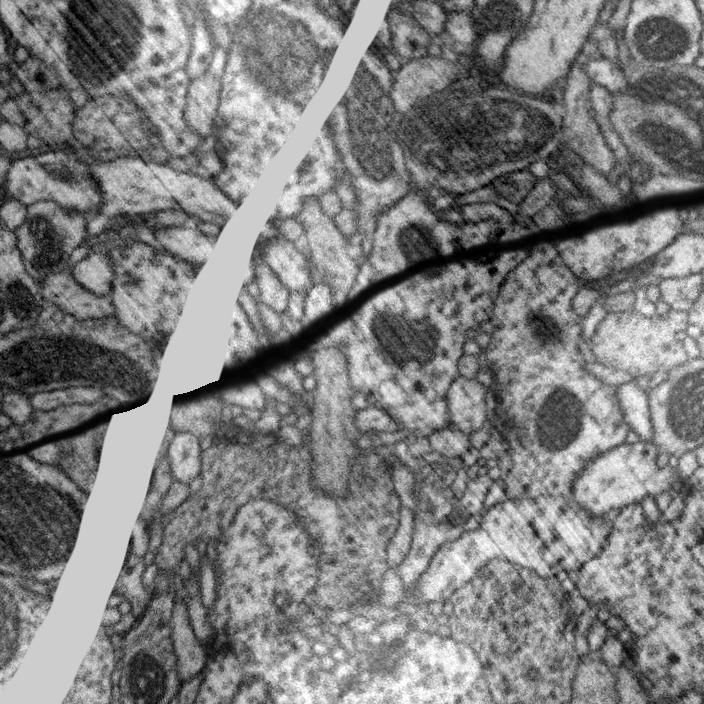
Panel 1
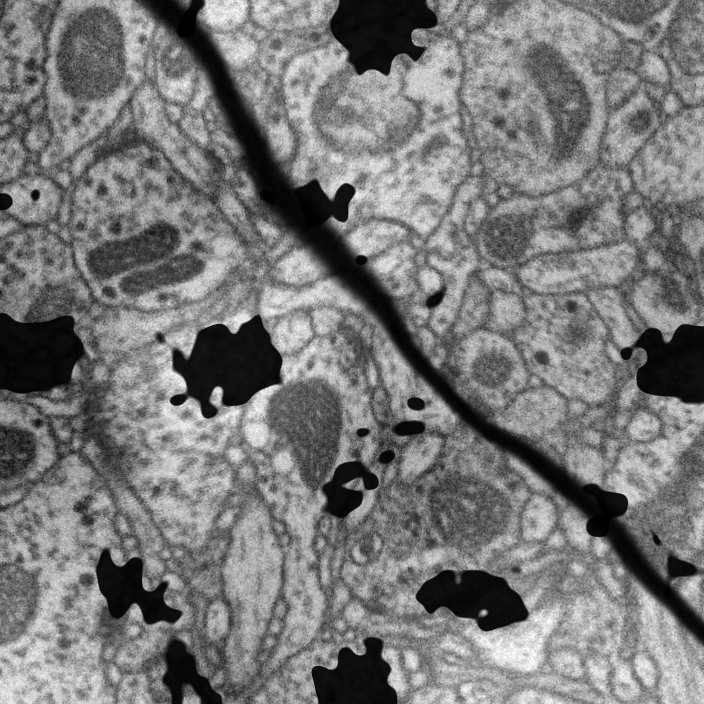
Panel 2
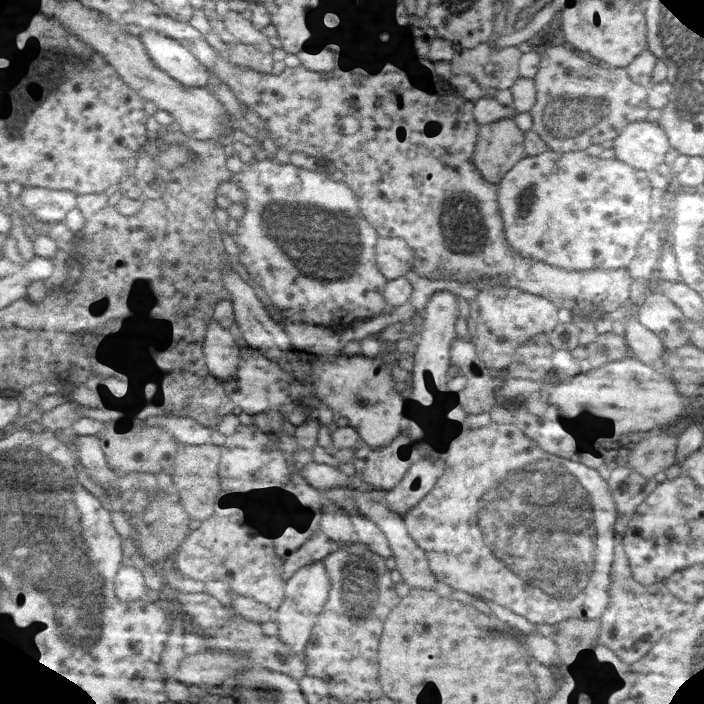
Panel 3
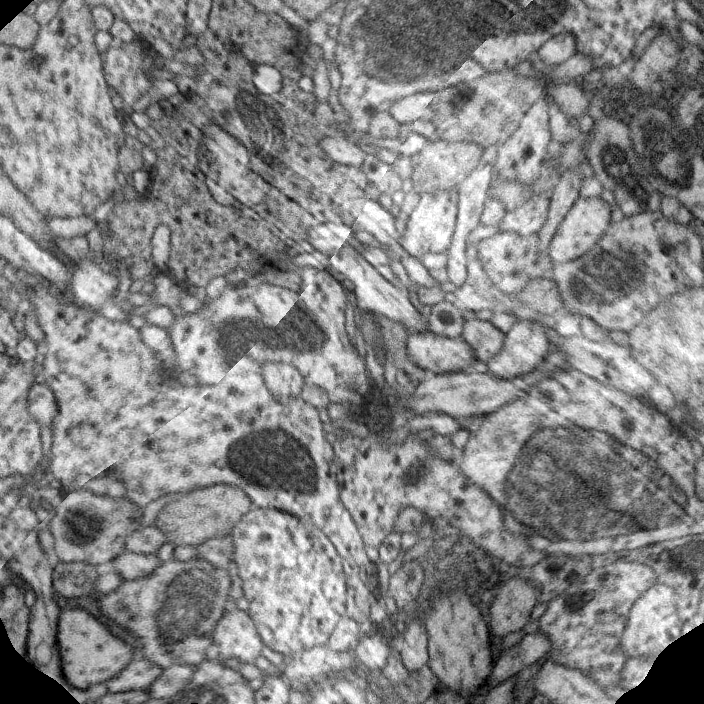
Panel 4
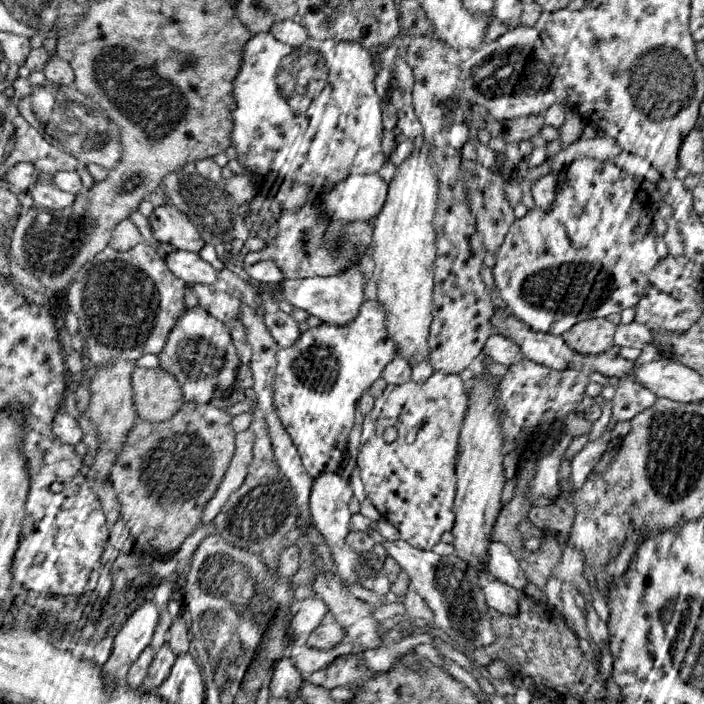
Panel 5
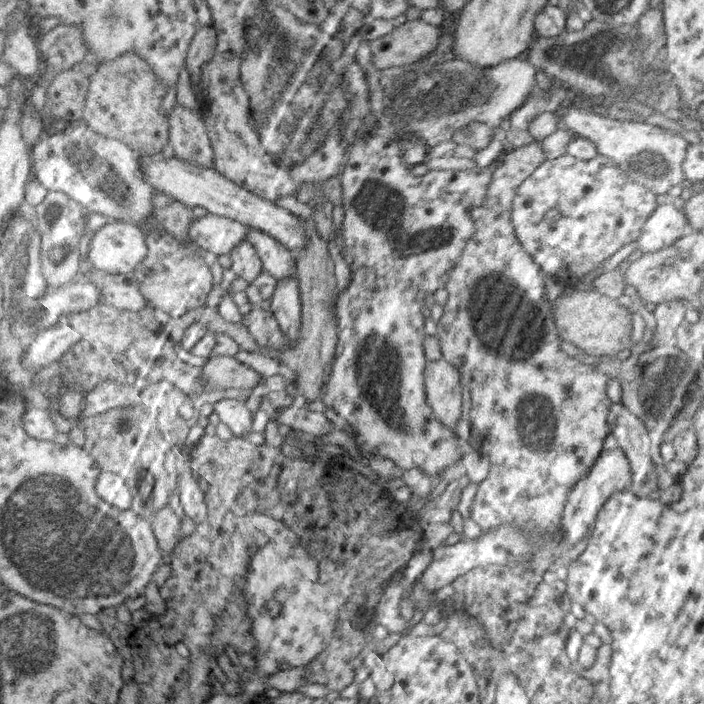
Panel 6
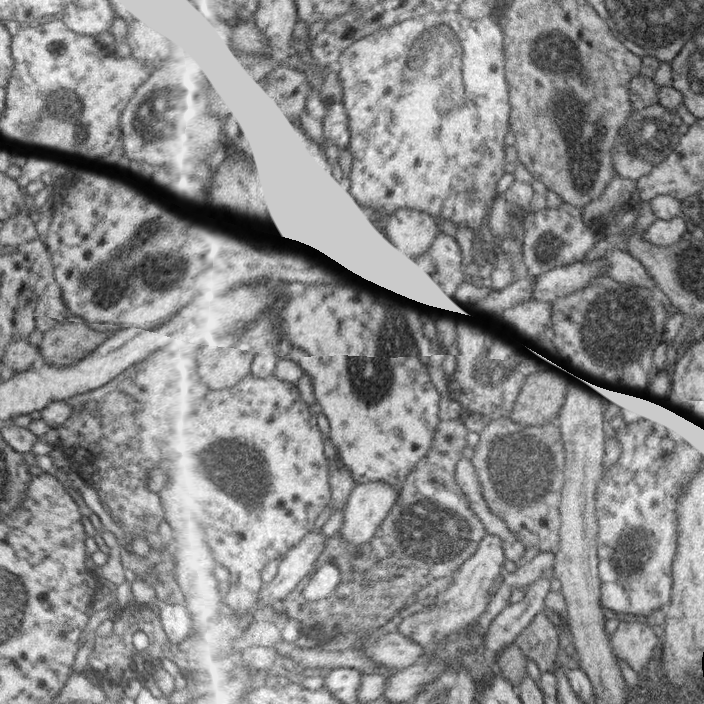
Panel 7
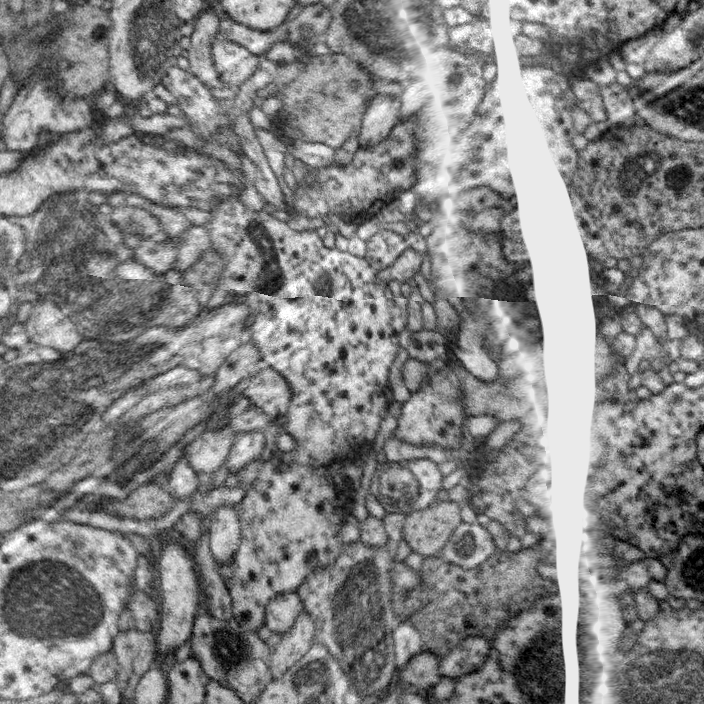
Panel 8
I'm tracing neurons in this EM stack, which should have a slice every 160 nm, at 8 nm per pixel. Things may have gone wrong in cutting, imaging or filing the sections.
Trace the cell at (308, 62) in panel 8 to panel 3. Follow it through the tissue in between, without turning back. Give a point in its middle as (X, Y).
(499, 145)

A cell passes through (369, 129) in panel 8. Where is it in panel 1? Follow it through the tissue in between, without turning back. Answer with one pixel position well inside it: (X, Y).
(635, 403)

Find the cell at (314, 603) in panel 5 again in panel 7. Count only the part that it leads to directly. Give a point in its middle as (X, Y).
(390, 650)

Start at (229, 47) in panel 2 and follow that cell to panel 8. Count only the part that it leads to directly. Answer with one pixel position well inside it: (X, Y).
(48, 327)

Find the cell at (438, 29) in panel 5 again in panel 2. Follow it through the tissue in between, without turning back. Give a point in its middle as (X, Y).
(220, 2)

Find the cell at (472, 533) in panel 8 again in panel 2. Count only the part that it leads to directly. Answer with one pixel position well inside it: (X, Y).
(537, 516)

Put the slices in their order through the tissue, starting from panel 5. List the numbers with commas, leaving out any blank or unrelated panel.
5, 7, 2, 3, 4, 6, 1, 8

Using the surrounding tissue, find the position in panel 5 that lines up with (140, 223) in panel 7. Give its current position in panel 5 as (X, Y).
(571, 244)

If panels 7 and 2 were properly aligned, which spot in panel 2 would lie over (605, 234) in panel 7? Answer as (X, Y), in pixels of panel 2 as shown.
(568, 241)

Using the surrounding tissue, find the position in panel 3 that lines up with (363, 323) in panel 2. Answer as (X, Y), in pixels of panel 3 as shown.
(359, 337)

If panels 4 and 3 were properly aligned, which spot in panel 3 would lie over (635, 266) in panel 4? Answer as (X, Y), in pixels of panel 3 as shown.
(351, 640)

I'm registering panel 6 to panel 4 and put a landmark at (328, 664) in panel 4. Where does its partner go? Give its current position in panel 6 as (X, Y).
(614, 134)

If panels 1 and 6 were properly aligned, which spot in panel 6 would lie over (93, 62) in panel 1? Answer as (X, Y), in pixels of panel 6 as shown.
(104, 46)

